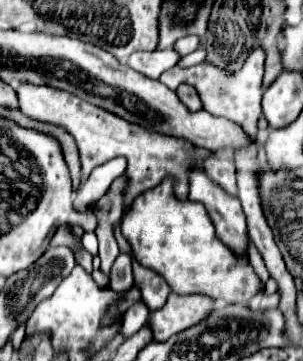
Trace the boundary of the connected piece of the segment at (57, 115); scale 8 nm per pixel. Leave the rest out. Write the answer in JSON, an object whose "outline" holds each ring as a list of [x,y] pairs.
{"outline":[[[20,83],[16,87],[16,95],[20,101],[20,109],[24,113],[28,113],[30,117],[38,119],[38,121],[48,121],[48,123],[56,123],[66,127],[76,143],[78,143],[78,151],[80,151],[80,161],[82,161],[82,177],[88,177],[88,173],[92,171],[92,167],[98,167],[100,163],[106,163],[112,157],[126,157],[128,159],[128,189],[126,189],[126,207],[132,203],[132,199],[152,187],[156,187],[168,173],[176,177],[176,197],[178,199],[186,199],[188,197],[188,175],[192,173],[194,167],[200,165],[200,161],[206,161],[208,157],[212,157],[210,149],[202,149],[196,145],[188,147],[188,141],[184,139],[176,139],[172,135],[164,135],[164,133],[156,133],[150,131],[146,127],[140,127],[136,123],[130,123],[126,119],[120,119],[116,115],[112,115],[110,111],[104,111],[102,107],[84,103],[80,97],[70,95],[68,91],[56,89],[56,87],[48,87],[48,85],[34,85],[34,83]]]}

